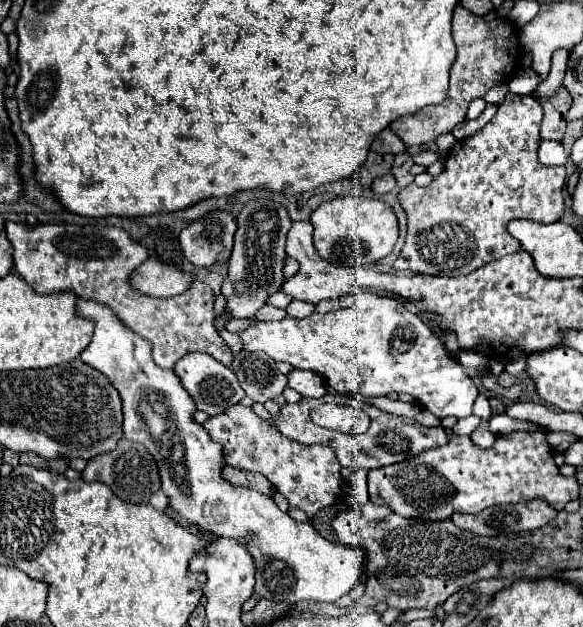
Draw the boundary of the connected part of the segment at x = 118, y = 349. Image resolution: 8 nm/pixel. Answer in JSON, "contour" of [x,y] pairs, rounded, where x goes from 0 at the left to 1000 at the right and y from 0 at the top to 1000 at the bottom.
{"contour":[[[134,472],[134,478],[130,478],[130,501],[134,501],[137,507],[151,507],[151,510],[161,514],[161,536],[158,536],[158,545],[154,545],[154,549],[148,552],[148,558],[137,565],[137,574],[148,577],[148,581],[158,584],[158,587],[168,587],[168,593],[175,593],[175,596],[196,612],[196,619],[202,622],[206,638],[209,638],[209,660],[213,660],[213,699],[220,699],[220,702],[226,702],[226,705],[247,708],[247,711],[254,715],[254,721],[264,727],[264,734],[268,734],[268,740],[271,740],[271,750],[274,750],[278,785],[288,791],[288,807],[292,807],[298,817],[305,817],[312,826],[319,826],[329,839],[336,839],[336,848],[340,848],[346,858],[357,858],[357,855],[367,852],[367,855],[384,855],[384,858],[415,861],[415,868],[422,868],[422,874],[425,874],[425,880],[432,884],[436,900],[439,900],[439,947],[443,947],[446,954],[460,954],[460,957],[470,957],[470,960],[504,960],[504,963],[508,963],[508,960],[515,960],[515,957],[576,960],[583,951],[590,951],[590,947],[611,931],[611,925],[614,925],[614,919],[617,919],[617,906],[621,906],[621,896],[624,896],[621,877],[614,877],[614,874],[607,874],[607,871],[590,871],[590,868],[569,868],[569,864],[563,864],[549,848],[542,848],[542,842],[539,842],[535,836],[528,836],[528,833],[515,833],[515,836],[511,836],[508,829],[501,829],[501,826],[494,823],[494,817],[484,817],[484,813],[470,804],[467,791],[456,791],[456,788],[449,788],[449,785],[443,785],[443,781],[436,781],[436,778],[405,775],[405,772],[395,772],[391,766],[384,766],[384,762],[381,762],[381,750],[384,750],[384,721],[381,721],[381,711],[370,708],[370,705],[357,695],[357,686],[346,683],[346,676],[340,676],[340,673],[333,670],[336,644],[333,644],[329,632],[322,632],[319,619],[309,612],[309,603],[302,600],[302,593],[298,593],[298,590],[281,590],[281,587],[268,584],[268,577],[261,574],[261,549],[254,549],[254,542],[247,542],[240,533],[223,530],[220,520],[209,517],[209,510],[202,510],[202,504],[199,504],[192,494],[185,494],[182,485],[172,485],[172,482],[165,482],[165,478],[144,478],[144,475]]]}

